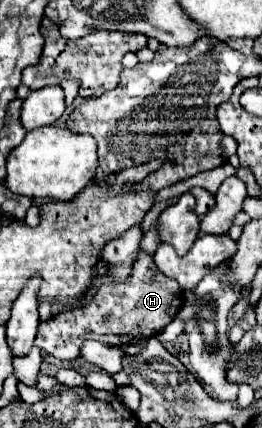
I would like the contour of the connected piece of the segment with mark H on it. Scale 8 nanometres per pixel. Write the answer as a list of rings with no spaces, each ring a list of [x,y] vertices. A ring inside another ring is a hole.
[[[142,248],[134,260],[134,268],[128,280],[114,282],[108,274],[108,264],[104,264],[102,258],[98,260],[94,272],[100,280],[100,286],[86,306],[58,312],[50,320],[40,322],[34,344],[50,356],[56,356],[60,360],[78,358],[78,346],[84,340],[98,340],[108,346],[142,342],[146,338],[160,334],[184,304],[182,288],[176,284],[176,280],[166,278],[162,272],[158,272],[152,256],[146,254]]]

